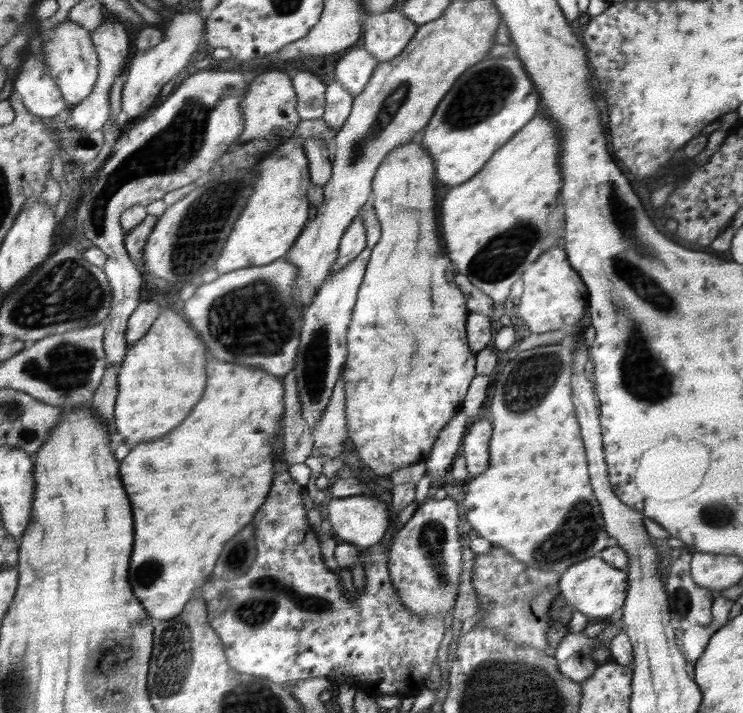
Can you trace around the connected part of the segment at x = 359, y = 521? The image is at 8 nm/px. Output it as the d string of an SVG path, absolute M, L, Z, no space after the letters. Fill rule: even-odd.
M358 494L352 497L329 499L323 504L322 510L324 518L330 520L332 524L332 532L346 543L362 548L369 549L370 546L377 545L388 528L388 508L378 498L368 498Z

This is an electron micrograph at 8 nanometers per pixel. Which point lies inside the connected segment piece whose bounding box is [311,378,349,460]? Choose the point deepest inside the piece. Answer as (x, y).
(330, 433)

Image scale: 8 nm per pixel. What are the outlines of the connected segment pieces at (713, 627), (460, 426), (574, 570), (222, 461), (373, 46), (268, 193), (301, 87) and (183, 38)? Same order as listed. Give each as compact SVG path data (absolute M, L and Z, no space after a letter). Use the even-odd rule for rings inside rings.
M712 620L710 624L694 624L684 630L683 628L678 628L677 639L682 640L682 646L680 649L685 651L685 658L690 664L694 664L706 648L708 641L711 636L724 624Z
M460 412L438 434L438 438L436 438L436 442L434 442L434 446L425 461L425 474L428 474L431 480L434 481L451 470L452 463L460 454L467 424L466 416Z
M594 557L570 566L560 575L557 586L562 598L574 610L582 612L587 617L604 618L625 605L625 598L629 592L629 574L622 572L618 567L610 566L605 559Z
M210 362L210 390L206 390L206 398L198 402L198 410L174 430L174 434L166 434L166 438L160 438L158 442L146 442L146 444L137 444L130 449L128 455L121 460L121 475L124 479L125 489L130 490L130 498L134 498L134 518L138 518L138 550L134 550L134 570L130 570L130 582L134 582L134 590L138 590L138 598L146 602L146 610L150 610L156 622L158 620L168 620L177 617L184 612L186 604L194 598L194 590L206 582L206 578L211 577L211 572L216 566L216 561L220 555L220 550L224 544L242 528L246 526L254 512L262 506L266 500L266 494L270 490L274 470L272 470L272 446L268 444L268 438L278 432L278 420L284 412L284 381L269 371L246 366L242 364L226 364L226 362Z
M402 12L370 15L365 24L364 48L378 60L388 62L399 56L402 49L415 37L418 26Z
M296 140L286 141L252 169L258 170L258 180L244 212L229 234L221 256L214 263L213 269L219 275L249 266L269 265L283 258L308 224L306 190L311 188L312 176L309 174L309 158L302 144Z
M296 72L292 76L297 92L297 110L301 120L322 119L325 111L326 85L310 72Z
M196 10L189 12L175 12L174 17L166 19L166 25L162 28L162 41L145 51L139 51L130 60L130 69L126 76L126 83L121 94L121 110L126 112L128 120L134 121L134 116L142 116L142 112L148 110L148 106L158 98L158 90L178 72L182 72L188 62L192 60L192 54L200 48L204 34L208 34L208 19L202 18Z

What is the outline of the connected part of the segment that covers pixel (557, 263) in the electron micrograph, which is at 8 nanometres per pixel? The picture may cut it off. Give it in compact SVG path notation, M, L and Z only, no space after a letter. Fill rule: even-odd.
M554 245L547 250L530 265L522 280L524 293L513 312L514 319L526 324L534 334L543 334L565 326L578 326L590 297L580 276L572 268L564 249Z

